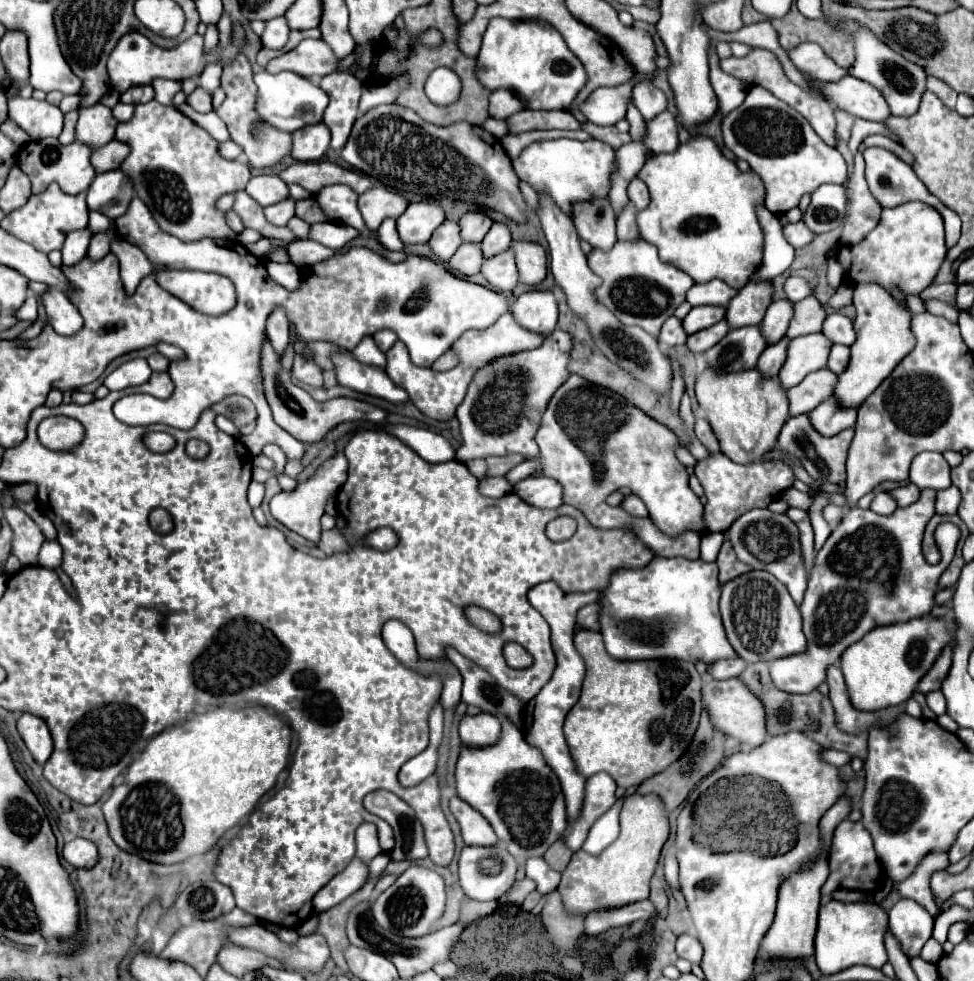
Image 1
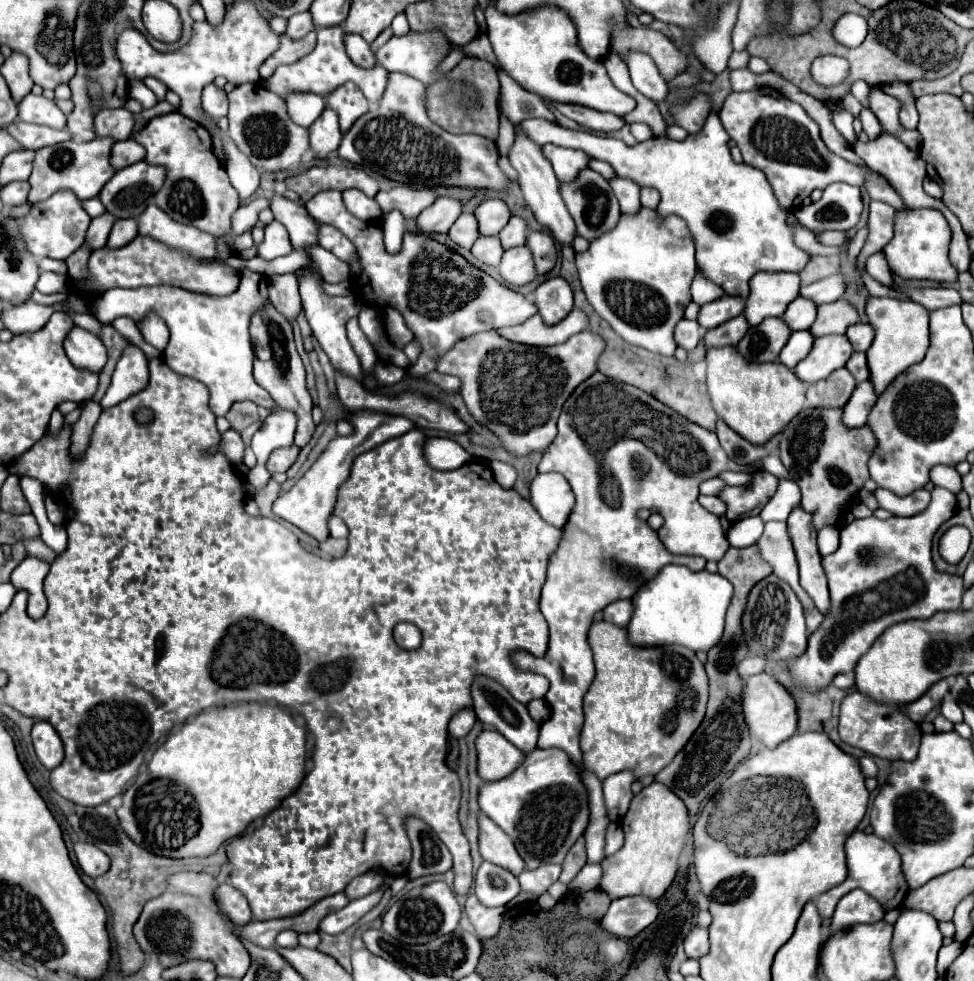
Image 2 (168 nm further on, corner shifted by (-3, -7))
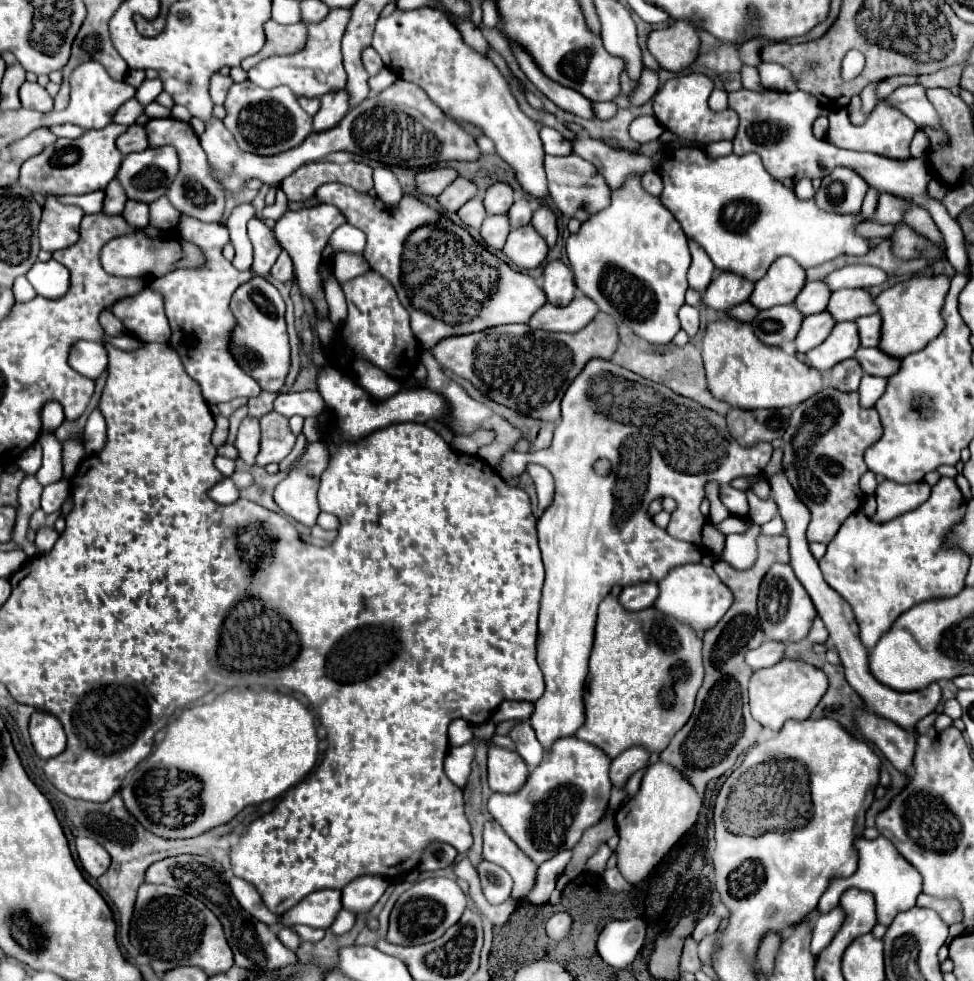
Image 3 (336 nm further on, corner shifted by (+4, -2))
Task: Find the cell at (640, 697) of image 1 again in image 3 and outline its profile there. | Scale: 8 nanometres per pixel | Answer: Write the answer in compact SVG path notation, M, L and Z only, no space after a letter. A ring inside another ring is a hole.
M609 594L599 606L595 644L589 660L589 684L585 690L587 720L575 736L599 746L609 758L619 756L631 746L663 752L677 730L689 720L701 682L701 638L689 624L681 624L655 608L625 612L617 596Z

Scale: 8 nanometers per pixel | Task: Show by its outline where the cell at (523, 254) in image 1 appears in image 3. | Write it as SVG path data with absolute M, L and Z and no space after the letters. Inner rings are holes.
M539 206L533 214L533 220L531 224L537 228L537 232L547 240L549 248L555 246L555 240L557 240L557 216L555 212L549 208L549 206Z

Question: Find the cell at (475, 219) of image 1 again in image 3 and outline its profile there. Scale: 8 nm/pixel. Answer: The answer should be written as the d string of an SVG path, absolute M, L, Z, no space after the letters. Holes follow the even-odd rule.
M495 182L485 190L483 202L487 214L505 214L515 200L515 192L507 182Z

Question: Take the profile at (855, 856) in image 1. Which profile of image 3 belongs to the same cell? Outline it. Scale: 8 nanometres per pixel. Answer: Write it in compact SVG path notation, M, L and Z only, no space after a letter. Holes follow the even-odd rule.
M883 836L875 838L875 840L867 840L867 838L859 838L855 842L855 848L861 856L859 860L859 868L853 876L849 878L833 878L827 892L821 896L817 910L821 914L833 910L839 900L841 894L849 888L857 888L857 890L865 890L871 892L875 896L875 906L877 906L877 922L883 926L889 926L897 912L907 912L909 908L913 908L917 904L917 896L923 892L921 890L921 874L897 852L897 848L893 848L893 844L889 844L889 840L885 840Z

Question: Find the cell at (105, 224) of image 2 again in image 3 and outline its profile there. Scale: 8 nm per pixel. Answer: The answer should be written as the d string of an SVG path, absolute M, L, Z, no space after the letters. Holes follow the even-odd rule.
M115 178L109 182L109 186L105 188L105 208L103 212L105 214L119 214L123 212L125 208L125 202L127 202L127 196L125 196L125 190L121 188L121 182Z

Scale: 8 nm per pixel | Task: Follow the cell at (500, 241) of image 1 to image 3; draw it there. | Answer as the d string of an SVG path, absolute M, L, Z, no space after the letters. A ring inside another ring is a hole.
M519 198L519 200L513 202L513 206L511 206L511 210L507 214L509 214L511 226L519 228L519 226L525 226L525 224L531 222L533 210L531 210L531 204L529 204L527 198Z

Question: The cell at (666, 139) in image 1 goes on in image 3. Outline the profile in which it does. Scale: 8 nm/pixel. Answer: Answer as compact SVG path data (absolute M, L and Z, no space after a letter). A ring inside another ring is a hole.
M591 102L591 108L593 108L595 118L599 118L599 120L613 118L615 112L617 112L617 104L615 102Z

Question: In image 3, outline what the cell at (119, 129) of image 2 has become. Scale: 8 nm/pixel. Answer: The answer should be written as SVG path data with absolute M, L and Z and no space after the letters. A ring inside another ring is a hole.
M133 98L133 100L127 100L119 110L117 110L117 114L113 116L113 122L117 122L117 124L125 124L125 126L131 126L141 114L143 114L143 104L137 100L137 98Z

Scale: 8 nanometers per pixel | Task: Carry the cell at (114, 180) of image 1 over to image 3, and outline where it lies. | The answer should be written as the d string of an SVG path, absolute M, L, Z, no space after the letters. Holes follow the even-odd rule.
M173 146L147 148L125 156L117 178L121 180L129 200L151 204L169 190L173 176L177 176L177 168L179 160Z

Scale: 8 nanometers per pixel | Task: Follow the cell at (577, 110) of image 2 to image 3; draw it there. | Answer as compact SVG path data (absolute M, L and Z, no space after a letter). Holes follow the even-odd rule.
M511 42L511 48L513 48L513 54L521 66L521 70L527 74L527 78L549 98L553 100L559 108L567 110L567 112L573 112L581 118L593 118L593 112L591 112L591 102L581 96L577 90L573 88L565 88L553 80L547 80L547 76L537 68L537 64L533 64L533 58L527 54L525 48L521 48L519 44Z

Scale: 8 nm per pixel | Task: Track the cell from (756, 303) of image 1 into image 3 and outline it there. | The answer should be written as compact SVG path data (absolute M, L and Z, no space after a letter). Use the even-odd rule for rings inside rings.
M789 256L777 258L777 262L771 264L769 272L759 282L755 282L755 290L749 302L759 310L791 304L801 292L801 286L805 286L805 268L801 268Z

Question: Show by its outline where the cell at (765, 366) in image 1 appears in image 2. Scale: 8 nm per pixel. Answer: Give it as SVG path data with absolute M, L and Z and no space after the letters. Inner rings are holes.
M794 331L792 337L788 339L788 345L784 345L784 349L780 351L778 363L786 365L788 369L794 369L796 363L808 355L812 341L814 337L810 335L810 331Z

